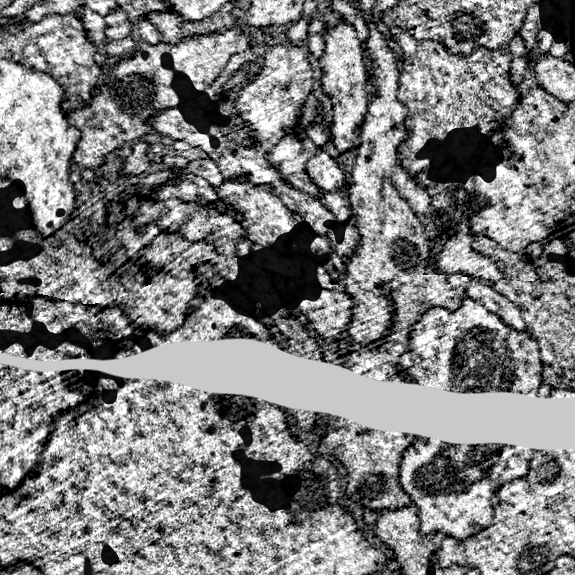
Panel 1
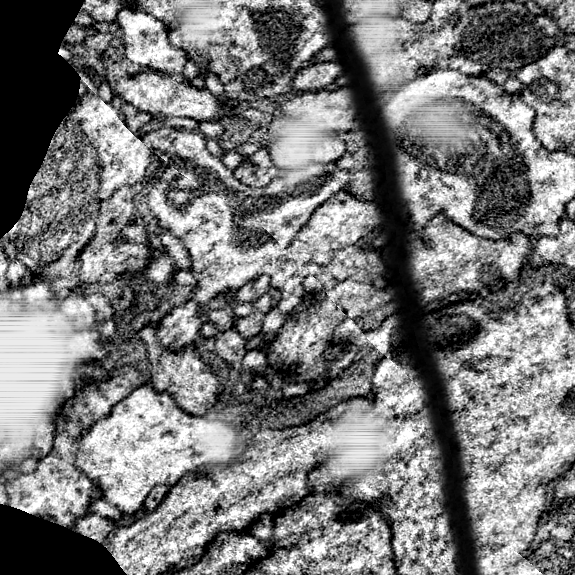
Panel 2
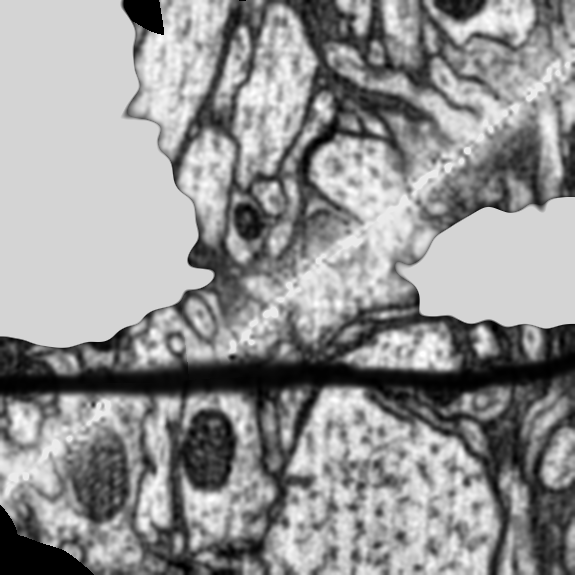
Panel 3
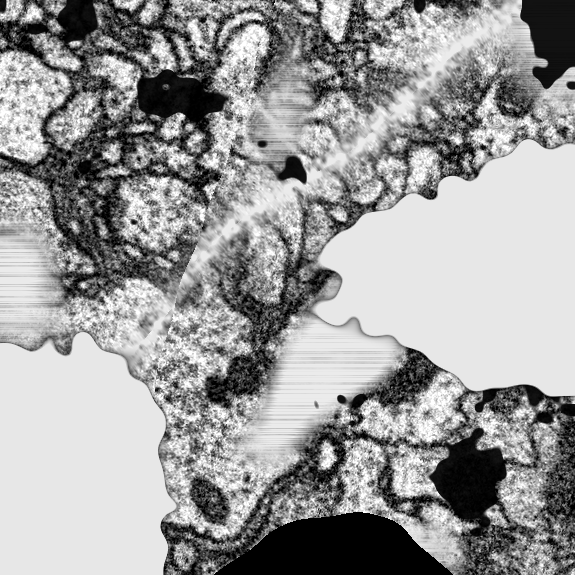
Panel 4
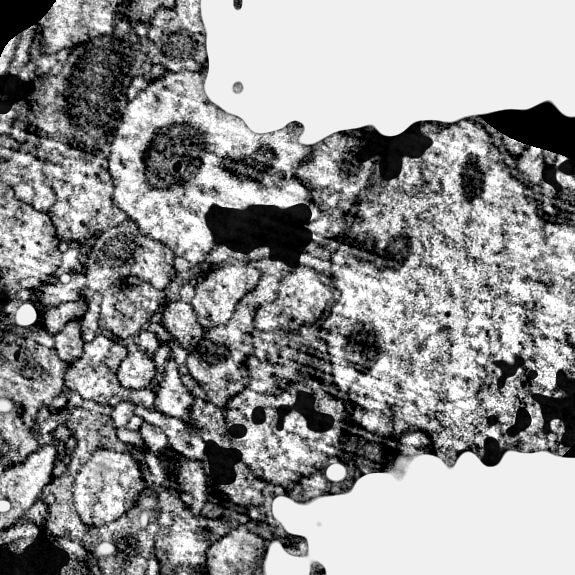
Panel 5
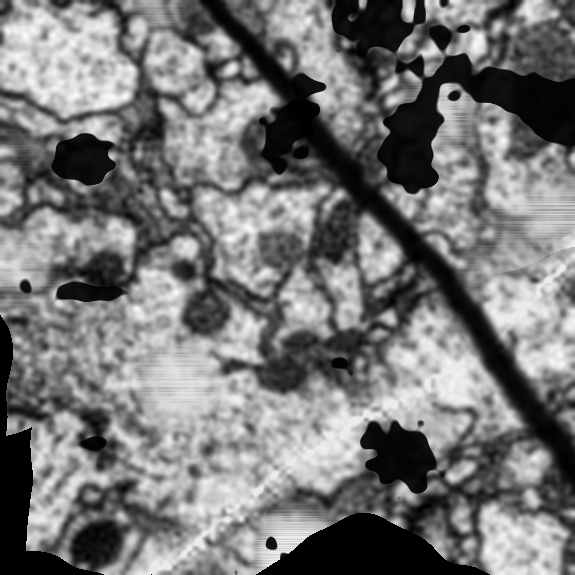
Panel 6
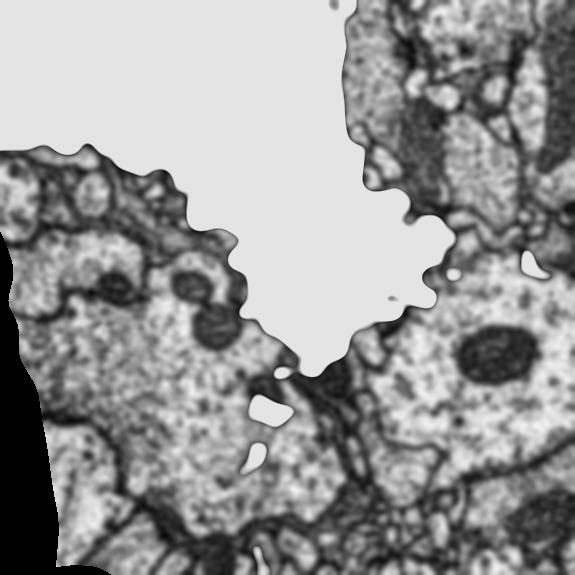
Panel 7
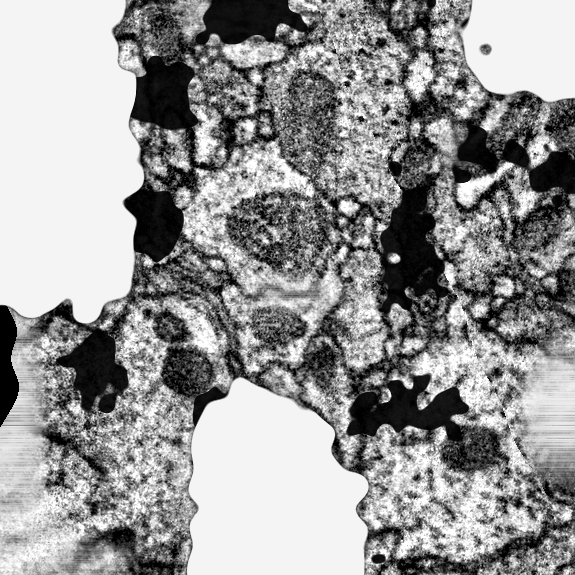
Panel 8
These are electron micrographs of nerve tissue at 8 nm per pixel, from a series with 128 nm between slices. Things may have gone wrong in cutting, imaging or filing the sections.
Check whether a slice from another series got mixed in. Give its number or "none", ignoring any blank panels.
3

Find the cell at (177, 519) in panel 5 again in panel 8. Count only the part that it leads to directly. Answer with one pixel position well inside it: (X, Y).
(230, 90)

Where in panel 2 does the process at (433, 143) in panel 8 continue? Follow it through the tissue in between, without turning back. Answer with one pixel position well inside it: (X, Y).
(313, 77)

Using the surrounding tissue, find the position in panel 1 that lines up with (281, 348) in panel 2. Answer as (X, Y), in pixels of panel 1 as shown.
(152, 198)

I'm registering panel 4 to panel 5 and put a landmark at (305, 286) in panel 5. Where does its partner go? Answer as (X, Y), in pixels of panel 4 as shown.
(255, 295)

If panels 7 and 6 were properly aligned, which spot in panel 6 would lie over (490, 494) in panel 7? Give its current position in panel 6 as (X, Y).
(518, 459)

